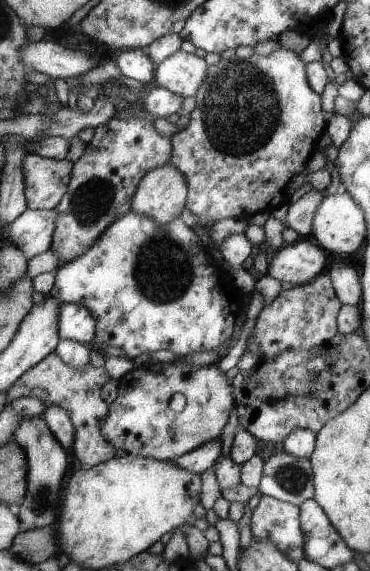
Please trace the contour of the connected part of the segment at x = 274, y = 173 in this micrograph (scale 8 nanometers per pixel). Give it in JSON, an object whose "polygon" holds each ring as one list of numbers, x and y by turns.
{"polygon":[[280,48,272,52,266,57,261,57,255,53,247,60,231,60,231,62,219,61,217,64,208,65,207,75,205,75,204,82,197,88,195,94,195,108,189,114,188,124,176,131,170,137,170,157,168,163,175,167,181,174,183,174,186,184,188,185,188,199,185,203,185,208,194,214,198,219,197,223,203,228,208,228,217,220,221,218,233,218,235,220,247,220,252,215,257,213,270,212,276,206,289,203,290,195,303,184,311,186,312,189,323,191,325,186,331,182,329,180,329,172,325,169,308,172,306,163,311,156,315,140,321,136,323,128,325,128,325,115,321,106,319,106,319,96,313,92,306,72,304,62,299,58,299,54]]}

